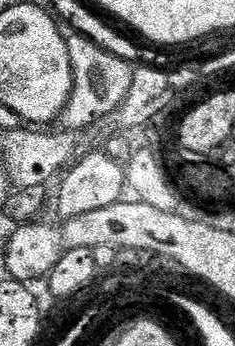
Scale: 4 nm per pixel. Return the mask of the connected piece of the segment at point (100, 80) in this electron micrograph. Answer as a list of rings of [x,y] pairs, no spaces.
[[[71,33],[67,37],[67,50],[70,52],[73,74],[73,91],[68,106],[62,115],[62,122],[69,131],[85,131],[104,113],[123,103],[130,89],[136,83],[133,65],[127,60],[103,50],[87,37]]]

